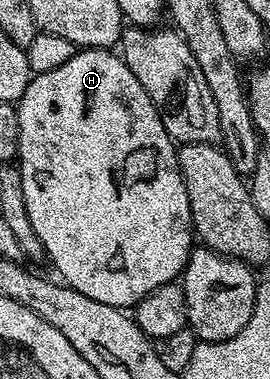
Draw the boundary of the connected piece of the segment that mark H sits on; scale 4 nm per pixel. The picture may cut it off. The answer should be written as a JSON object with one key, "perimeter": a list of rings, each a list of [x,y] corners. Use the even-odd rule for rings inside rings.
{"perimeter":[[[80,48],[69,59],[69,63],[61,63],[54,71],[45,71],[32,76],[25,87],[23,98],[17,102],[19,111],[19,155],[17,164],[21,175],[21,187],[25,191],[25,211],[29,211],[29,223],[33,223],[33,231],[37,231],[37,239],[41,239],[46,260],[55,264],[66,284],[72,289],[81,291],[81,295],[89,295],[89,299],[97,299],[97,303],[109,303],[124,311],[138,305],[145,295],[149,295],[157,287],[170,285],[182,274],[193,248],[193,226],[189,195],[179,170],[179,154],[176,142],[165,131],[165,123],[161,123],[161,115],[145,95],[145,87],[137,83],[137,75],[129,71],[122,56],[111,49]]]}

